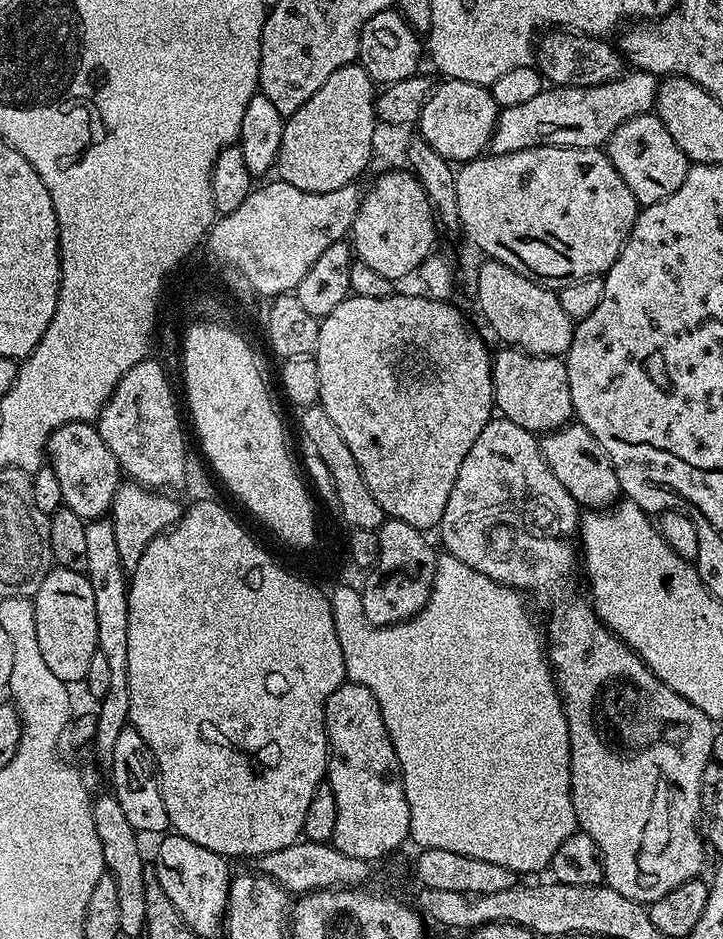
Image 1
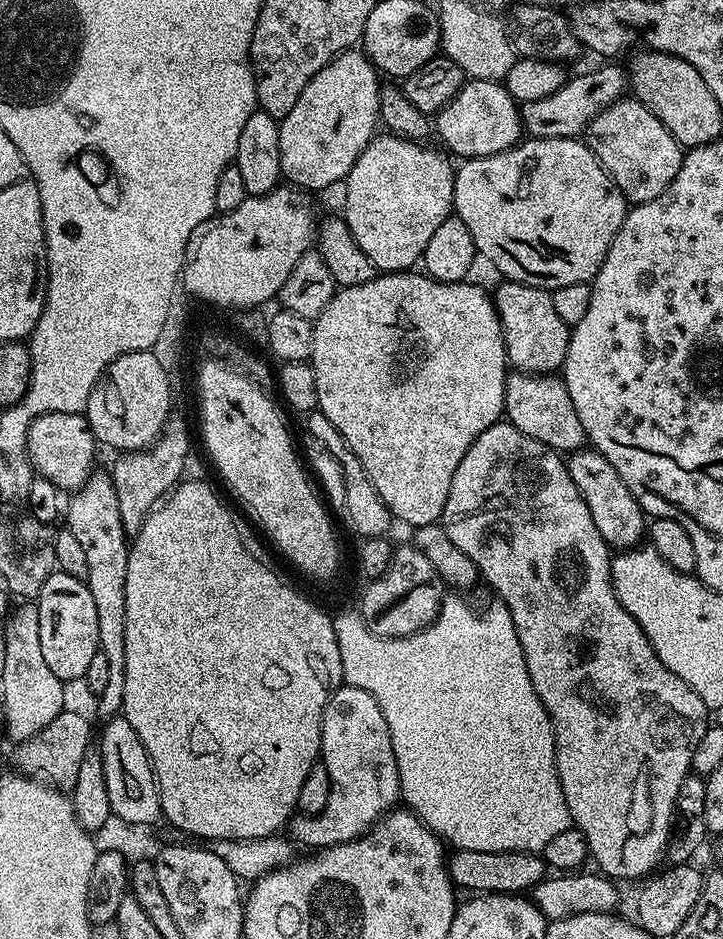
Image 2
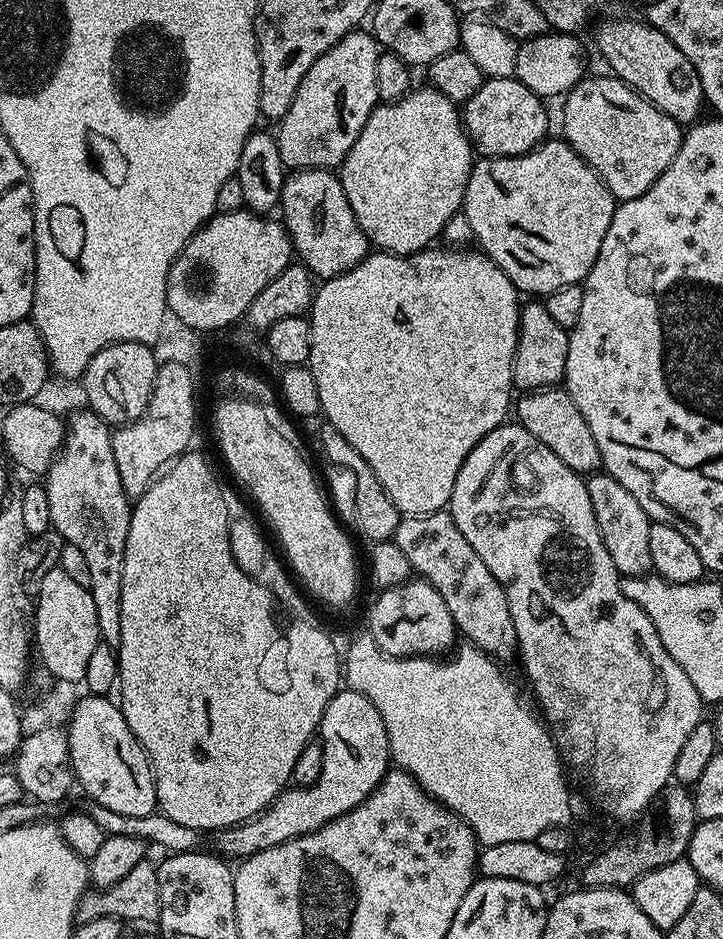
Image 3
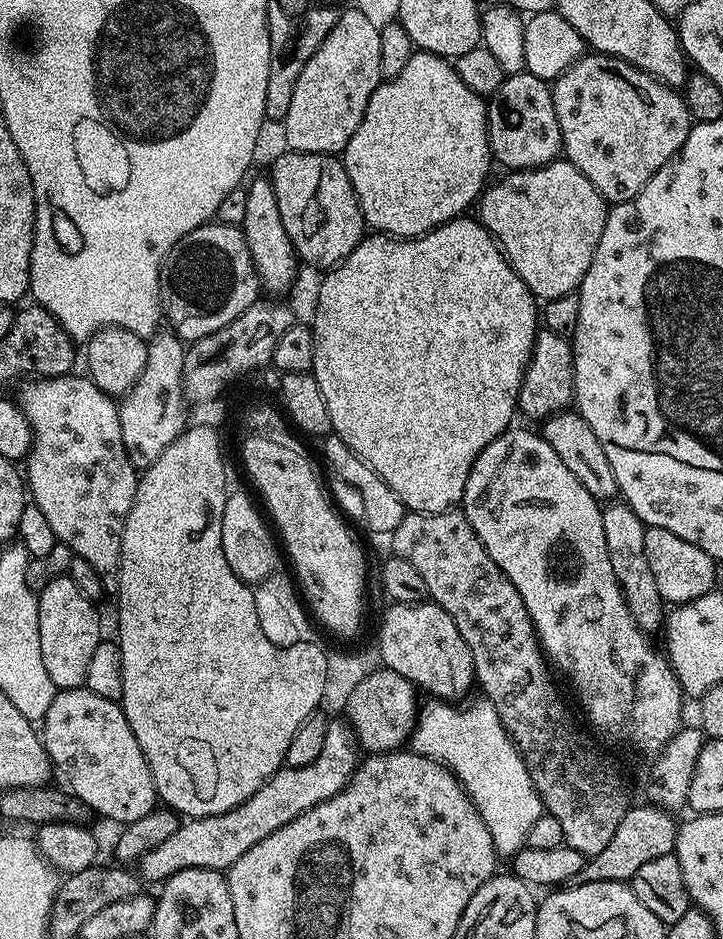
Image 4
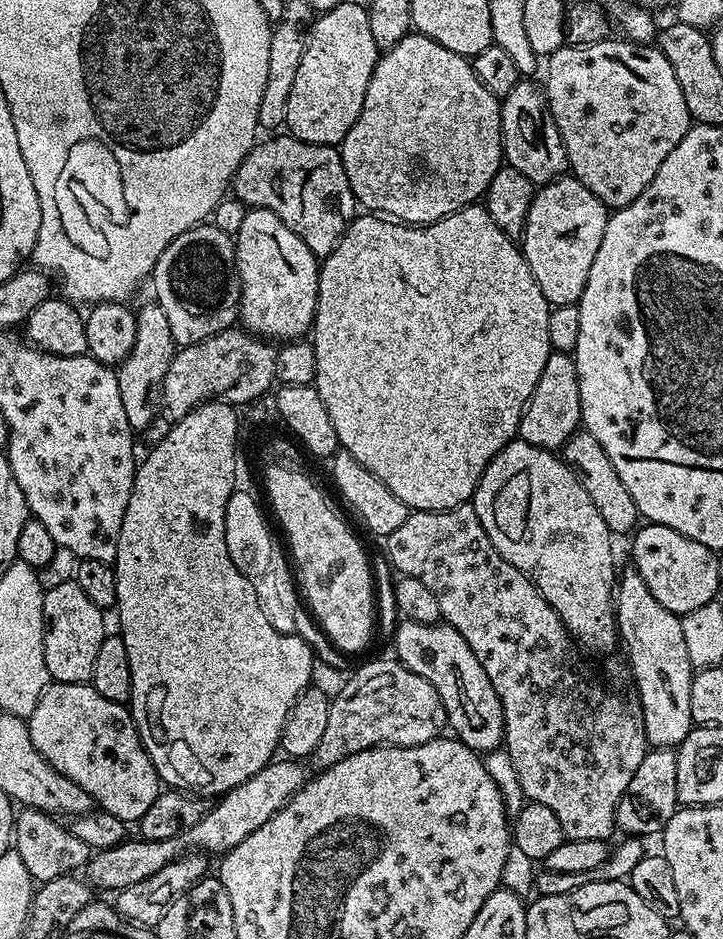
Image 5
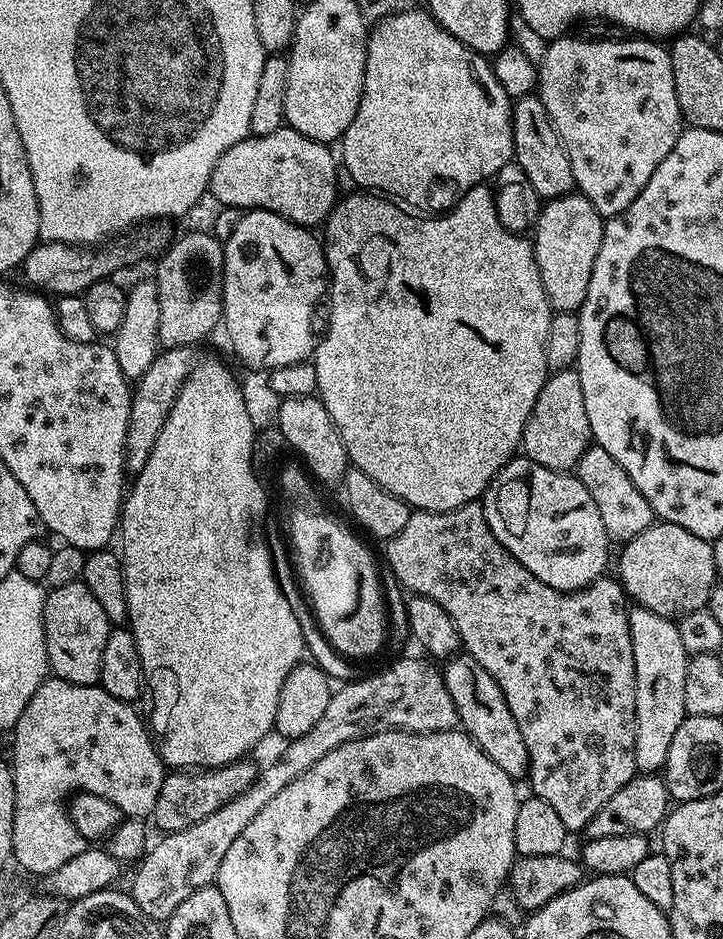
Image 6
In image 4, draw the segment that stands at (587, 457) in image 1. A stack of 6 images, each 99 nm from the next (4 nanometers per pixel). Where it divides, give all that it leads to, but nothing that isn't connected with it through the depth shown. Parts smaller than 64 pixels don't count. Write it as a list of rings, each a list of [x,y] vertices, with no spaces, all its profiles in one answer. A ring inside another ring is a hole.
[[[623,502],[609,503],[603,509],[603,513],[602,530],[606,530],[606,554],[610,554],[610,566],[614,566],[614,574],[620,583],[626,606],[636,625],[645,634],[659,633],[666,619],[666,602],[658,594],[658,582],[650,571],[650,558],[646,558],[646,534],[644,533],[646,526],[638,518],[638,514],[634,514],[631,506]]]

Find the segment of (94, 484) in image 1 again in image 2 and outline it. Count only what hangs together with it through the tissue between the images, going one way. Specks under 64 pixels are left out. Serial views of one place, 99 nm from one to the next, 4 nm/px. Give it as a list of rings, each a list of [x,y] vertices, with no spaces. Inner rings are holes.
[[[51,412],[32,420],[26,434],[28,460],[35,475],[54,482],[61,490],[79,490],[94,471],[98,441],[90,430],[87,415],[79,412]]]

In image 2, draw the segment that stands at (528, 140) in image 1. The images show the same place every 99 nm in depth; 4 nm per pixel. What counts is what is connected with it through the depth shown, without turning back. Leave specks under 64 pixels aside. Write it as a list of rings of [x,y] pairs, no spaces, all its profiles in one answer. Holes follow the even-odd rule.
[[[608,62],[605,68],[596,68],[585,76],[565,79],[563,86],[554,90],[550,98],[538,98],[534,102],[526,102],[520,110],[520,121],[524,124],[524,131],[532,138],[573,138],[587,133],[588,124],[602,110],[606,110],[616,100],[625,95],[630,84],[627,71],[619,68],[619,63]]]

